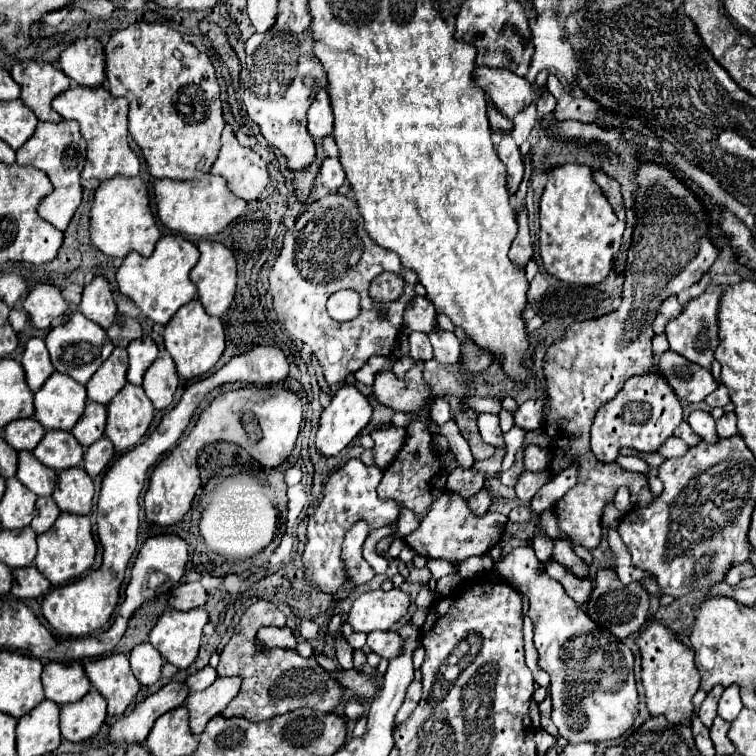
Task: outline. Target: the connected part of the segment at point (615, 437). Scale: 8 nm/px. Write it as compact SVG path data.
M654 368L648 374L632 376L624 384L624 390L620 390L620 394L612 398L612 402L606 402L598 410L592 424L590 448L600 462L614 462L622 446L630 446L644 452L656 452L666 442L666 438L672 436L674 428L682 420L682 404L676 398L676 392L672 390L672 386L668 386L664 374Z

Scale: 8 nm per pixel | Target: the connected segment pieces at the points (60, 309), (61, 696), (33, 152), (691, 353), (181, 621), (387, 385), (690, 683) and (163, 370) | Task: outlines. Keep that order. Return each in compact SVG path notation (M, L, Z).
M36 284L24 300L24 310L30 314L36 328L48 328L52 322L68 312L68 300L54 284Z
M48 662L42 672L44 694L56 704L78 702L90 690L90 680L80 662Z
M62 120L58 124L50 122L38 122L36 134L20 148L16 150L16 162L18 164L30 164L42 172L48 174L54 190L38 204L38 214L50 222L58 230L66 230L76 208L82 202L82 184L80 184L80 172L84 168L86 160L86 142L80 134L80 126L76 120Z
M716 288L712 292L704 292L696 298L692 298L686 304L686 308L682 310L682 314L666 324L666 336L670 342L670 350L678 352L680 356L684 356L686 360L690 360L698 366L706 366L706 368L710 368L710 364L714 360L716 346L720 344L718 324L716 324L716 314L720 312L720 308L718 308L720 306L720 292L724 292L724 290Z
M204 608L178 612L166 610L150 632L150 644L176 668L186 670L198 656L202 628L208 622Z
M416 362L403 379L396 378L392 370L382 370L372 384L374 398L396 412L418 410L430 396L430 388L422 380L422 370L424 362Z
M648 622L646 628L640 630L636 646L642 654L642 686L650 714L662 714L672 724L690 726L690 718L694 714L692 696L700 688L700 674L694 666L694 652L686 648L664 622Z
M164 356L164 358L158 358L144 374L142 388L146 390L146 396L152 400L154 408L162 410L174 402L174 392L178 384L180 380L176 374L176 366L170 356Z

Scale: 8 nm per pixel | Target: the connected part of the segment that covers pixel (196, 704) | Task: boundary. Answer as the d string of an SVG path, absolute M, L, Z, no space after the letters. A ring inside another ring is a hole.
M218 676L212 686L208 686L202 692L192 692L186 698L186 708L190 714L190 730L194 736L202 734L208 720L220 714L228 706L228 702L240 692L240 682L242 680L236 676L232 678Z

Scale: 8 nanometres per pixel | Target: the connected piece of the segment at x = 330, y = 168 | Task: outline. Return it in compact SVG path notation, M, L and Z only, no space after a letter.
M338 156L324 158L324 162L320 166L320 182L322 182L322 186L332 188L332 190L342 186L342 182L344 182L344 170L340 166Z

